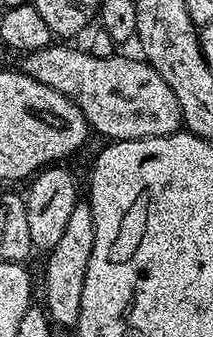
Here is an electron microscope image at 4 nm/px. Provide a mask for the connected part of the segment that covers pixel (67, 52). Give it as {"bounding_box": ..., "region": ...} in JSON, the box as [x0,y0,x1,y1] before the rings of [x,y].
{"bounding_box":[20,42,183,141],"region":[[[51,42],[40,50],[32,50],[21,57],[20,70],[31,76],[36,82],[64,94],[84,114],[87,125],[94,128],[99,137],[107,141],[139,140],[153,136],[170,136],[183,127],[180,102],[176,102],[176,94],[151,64],[145,59],[129,60],[126,56],[115,54],[108,58],[96,58],[85,47],[73,48],[70,42]]]}

